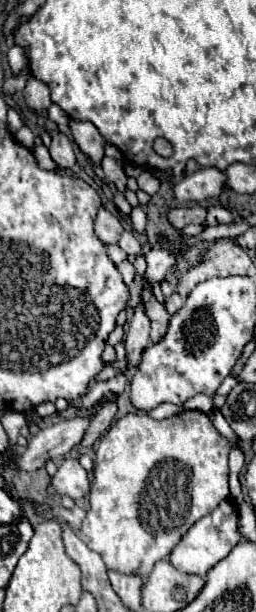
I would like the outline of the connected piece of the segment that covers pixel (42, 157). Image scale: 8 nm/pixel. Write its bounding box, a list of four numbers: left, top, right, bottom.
[33,145,57,169]

